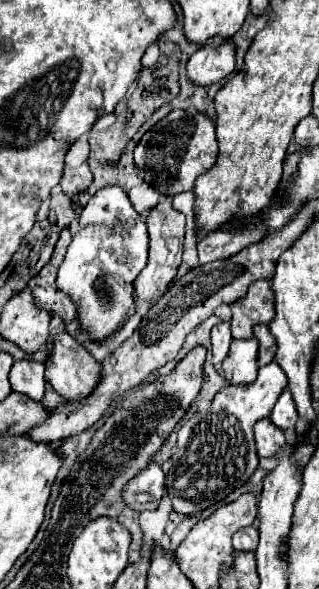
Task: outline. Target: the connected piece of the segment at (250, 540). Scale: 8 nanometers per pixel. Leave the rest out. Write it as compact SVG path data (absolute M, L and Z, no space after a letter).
M246 526L246 528L238 530L232 538L232 544L234 544L236 550L256 550L256 546L258 546L258 528Z

